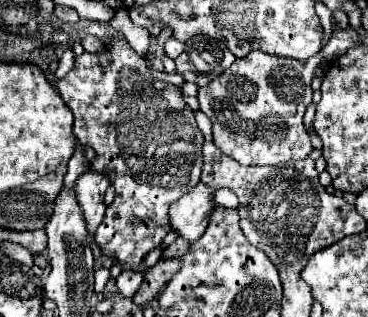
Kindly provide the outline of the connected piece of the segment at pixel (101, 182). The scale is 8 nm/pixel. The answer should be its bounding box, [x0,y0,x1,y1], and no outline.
[76,169,110,231]

